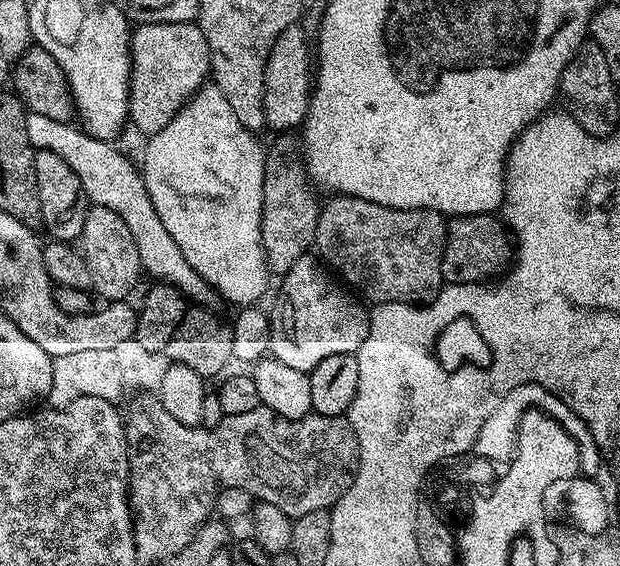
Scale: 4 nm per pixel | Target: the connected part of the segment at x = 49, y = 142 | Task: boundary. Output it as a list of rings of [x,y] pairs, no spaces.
[[[29,113],[26,117],[28,141],[32,141],[35,151],[51,151],[60,153],[68,165],[72,165],[72,173],[80,177],[80,185],[84,189],[87,200],[93,206],[104,206],[112,209],[124,219],[132,238],[136,241],[137,252],[142,262],[142,270],[151,280],[172,285],[182,292],[187,300],[198,305],[206,305],[211,301],[212,288],[209,283],[196,274],[180,253],[180,245],[172,241],[172,233],[164,229],[164,221],[156,213],[156,205],[152,205],[152,197],[148,197],[148,189],[142,180],[142,173],[137,162],[134,163],[122,151],[114,148],[113,142],[104,139],[93,139],[91,135],[79,129],[74,123],[51,121],[40,113]]]

